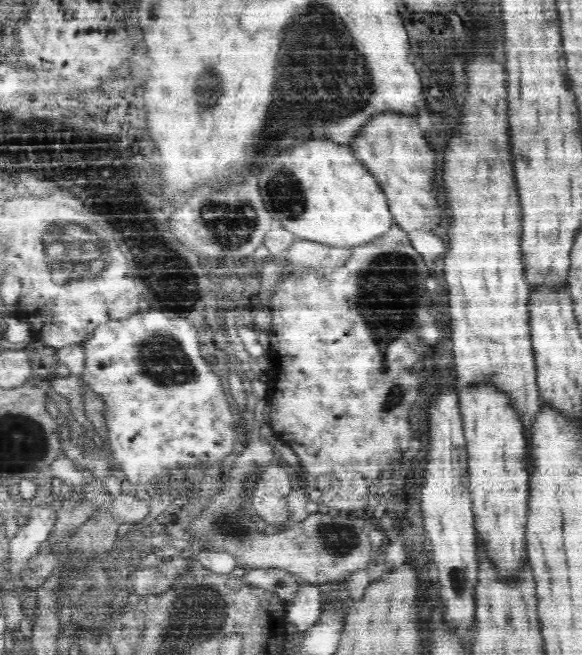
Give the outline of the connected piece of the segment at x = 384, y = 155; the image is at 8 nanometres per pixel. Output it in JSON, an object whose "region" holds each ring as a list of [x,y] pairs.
{"region":[[[380,114],[364,126],[364,134],[356,138],[350,146],[356,146],[356,157],[364,160],[364,166],[380,178],[380,186],[384,186],[384,194],[394,217],[395,224],[406,232],[421,230],[430,231],[438,226],[442,212],[436,204],[436,194],[432,190],[432,174],[434,174],[434,154],[422,136],[416,119],[401,114]]]}

